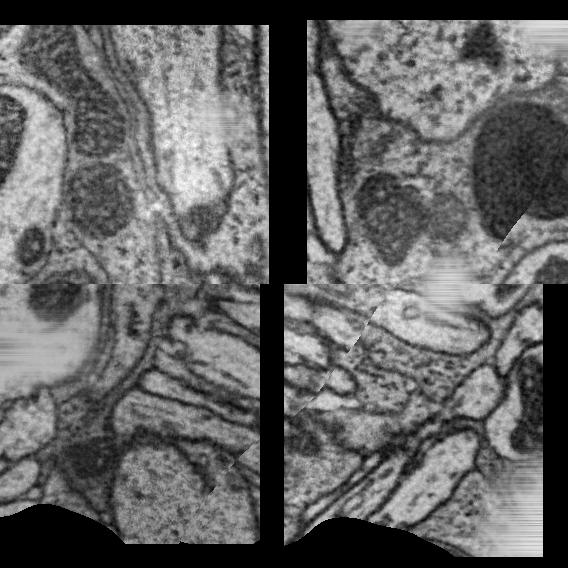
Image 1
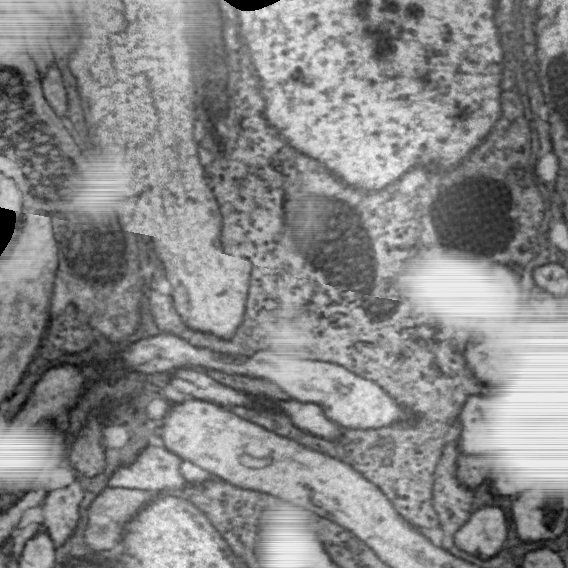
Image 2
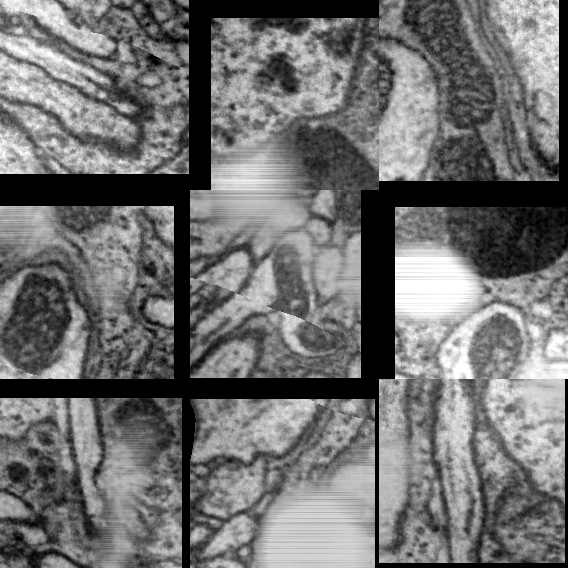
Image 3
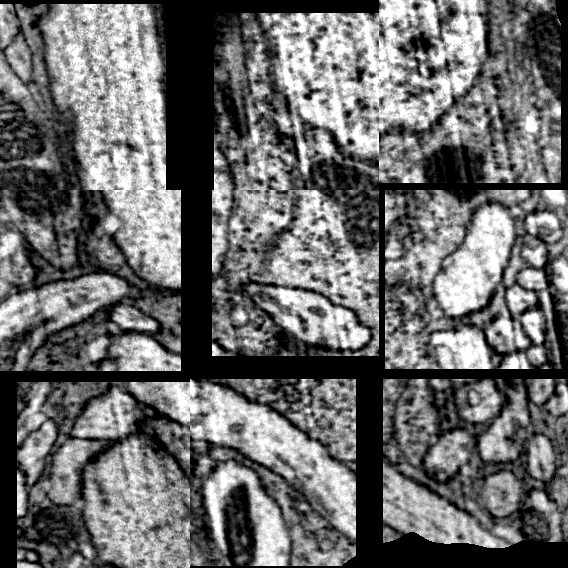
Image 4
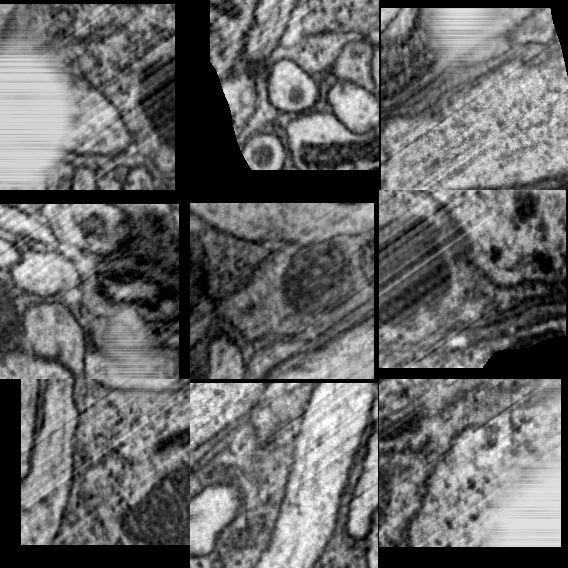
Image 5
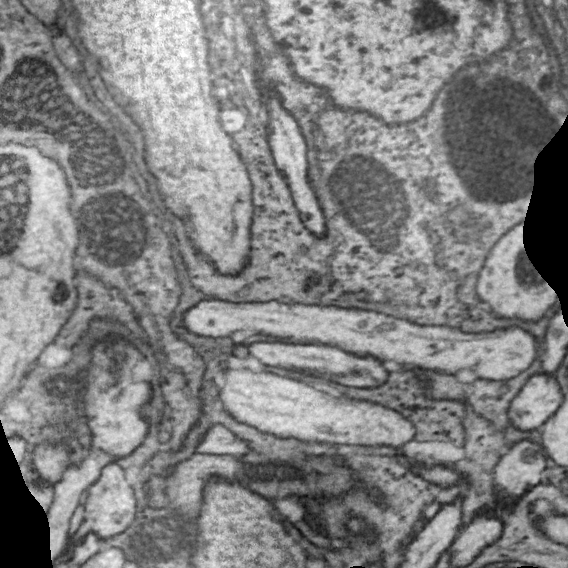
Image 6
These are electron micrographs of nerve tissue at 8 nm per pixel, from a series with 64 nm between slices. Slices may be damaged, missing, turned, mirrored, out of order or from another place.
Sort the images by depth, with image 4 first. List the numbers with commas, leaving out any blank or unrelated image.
4, 2, 5, 6, 1, 3

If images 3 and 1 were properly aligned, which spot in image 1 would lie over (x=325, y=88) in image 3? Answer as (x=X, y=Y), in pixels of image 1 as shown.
(x=530, y=59)

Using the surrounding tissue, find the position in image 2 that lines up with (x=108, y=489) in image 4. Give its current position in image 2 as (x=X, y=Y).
(x=135, y=540)

